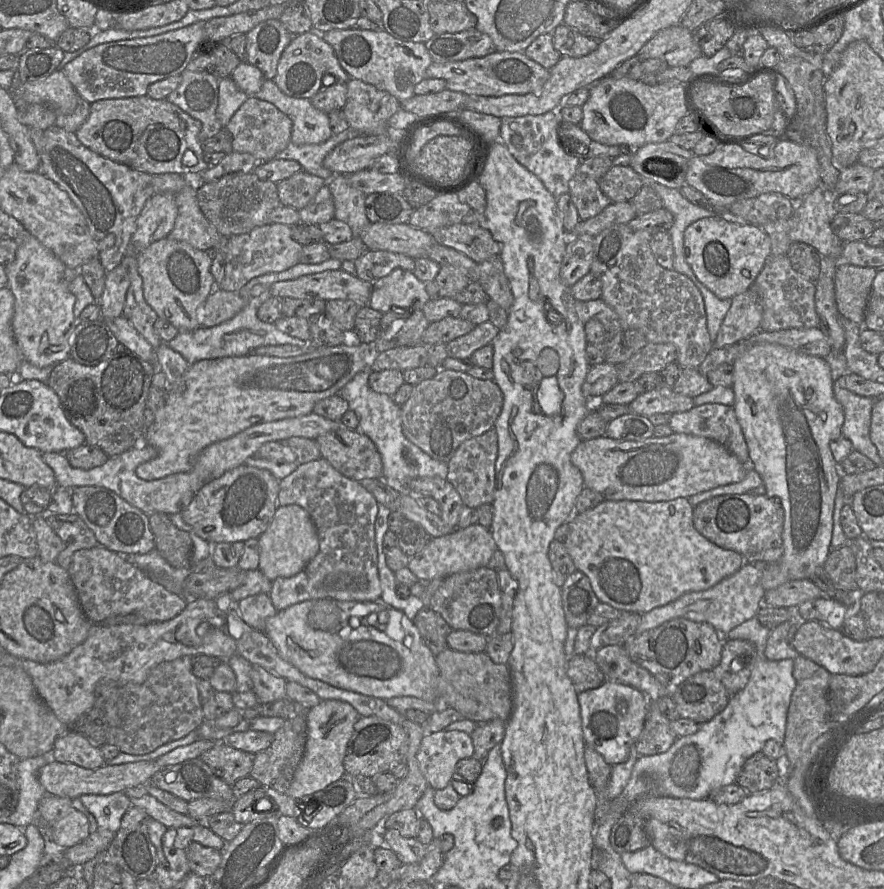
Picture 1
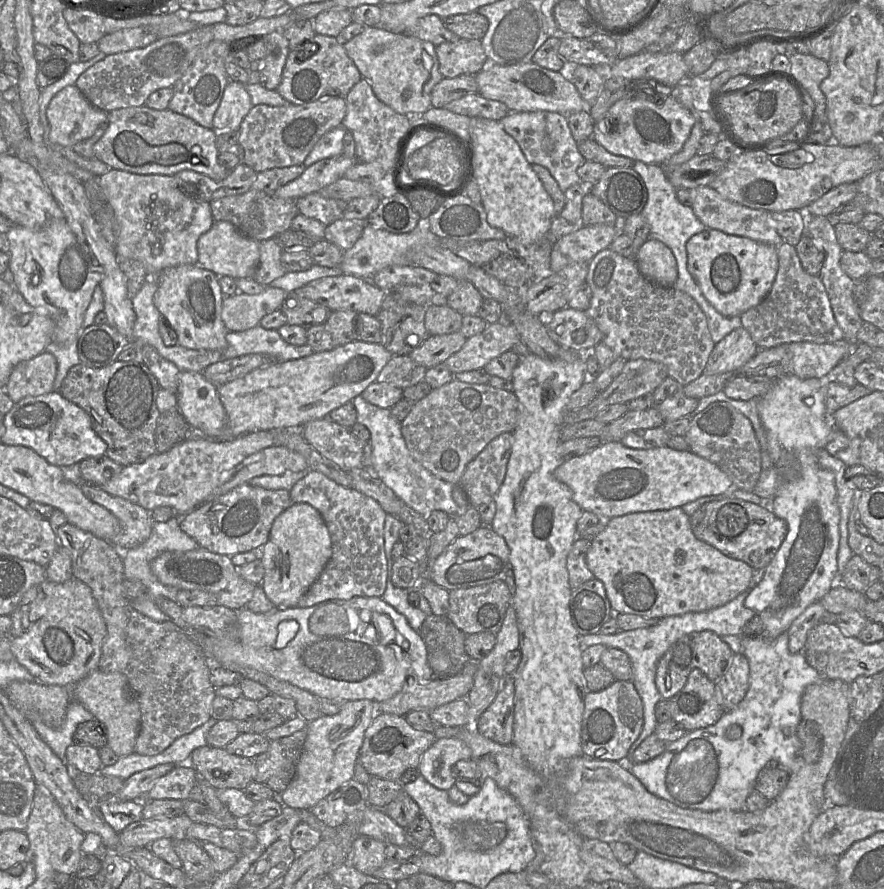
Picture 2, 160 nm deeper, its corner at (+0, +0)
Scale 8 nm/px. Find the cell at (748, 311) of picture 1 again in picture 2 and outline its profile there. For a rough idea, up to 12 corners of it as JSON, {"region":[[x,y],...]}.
{"region":[[741,326],[715,343],[703,373],[737,371],[758,349]]}

